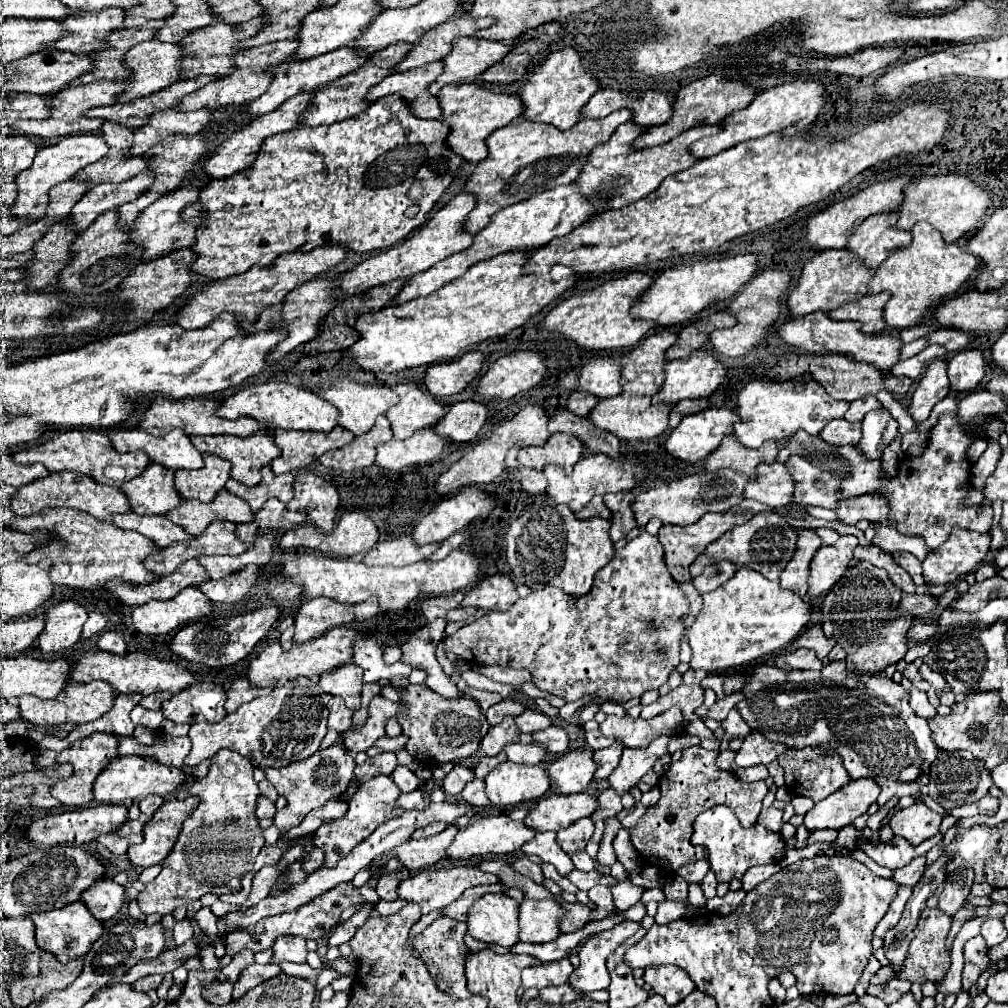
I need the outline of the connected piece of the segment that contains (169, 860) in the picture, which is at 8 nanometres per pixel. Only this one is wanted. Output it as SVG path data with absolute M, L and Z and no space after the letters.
M221 750L213 756L209 774L189 782L177 792L177 798L189 794L199 796L199 806L183 822L183 830L161 864L161 874L147 882L139 892L137 902L143 914L171 914L177 906L199 900L203 894L231 894L241 890L241 880L253 870L255 858L265 844L261 826L255 816L257 798L261 796L253 780L253 762L231 750Z

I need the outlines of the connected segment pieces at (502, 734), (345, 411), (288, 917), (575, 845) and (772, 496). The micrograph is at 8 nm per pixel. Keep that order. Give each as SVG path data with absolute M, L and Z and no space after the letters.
M507 716L503 718L501 724L489 728L489 732L481 740L481 750L485 752L485 756L497 756L505 748L505 744L517 740L519 740L519 730L515 726L515 720Z
M339 380L333 386L321 384L319 388L315 388L315 392L321 398L329 400L341 412L341 416L337 420L339 426L351 430L355 436L361 436L361 434L369 432L373 428L373 424L375 424L375 418L379 414L385 414L391 406L395 406L399 402L399 396L387 386L361 386L361 384L355 384L351 380Z
M377 878L375 880L369 880L365 886L361 888L353 888L351 884L339 884L337 888L329 890L325 896L319 896L317 900L293 910L293 912L285 912L285 914L277 914L273 918L265 918L265 920L259 920L255 926L251 928L245 928L245 930L239 930L239 932L229 932L225 936L225 950L229 956L237 954L239 950L247 948L251 952L259 952L259 950L269 950L273 946L273 942L279 938L279 936L303 936L303 938L323 938L327 936L337 924L339 924L339 916L345 908L349 906L355 906L355 904L361 904L361 902L379 902L379 894L375 892L375 886L377 886Z
M579 818L569 828L557 832L557 842L567 854L571 854L571 852L583 850L587 846L591 834L593 834L593 820L591 818Z
M759 464L759 478L745 486L745 498L759 500L771 508L783 508L793 502L793 478L785 464Z

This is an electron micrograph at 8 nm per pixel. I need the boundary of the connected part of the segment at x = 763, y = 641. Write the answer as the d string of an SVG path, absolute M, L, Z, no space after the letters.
M739 568L733 580L703 594L703 610L687 632L693 650L691 668L723 672L729 668L749 666L755 660L785 648L785 644L789 644L789 640L809 624L809 618L811 604L801 596L781 588L779 582L765 580L765 576L755 570Z

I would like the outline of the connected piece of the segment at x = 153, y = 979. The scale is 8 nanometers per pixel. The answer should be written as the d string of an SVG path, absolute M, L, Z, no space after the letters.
M143 976L143 978L135 980L131 986L133 986L133 990L137 990L137 992L149 992L149 990L153 990L153 988L159 986L161 978L163 978L163 976Z

